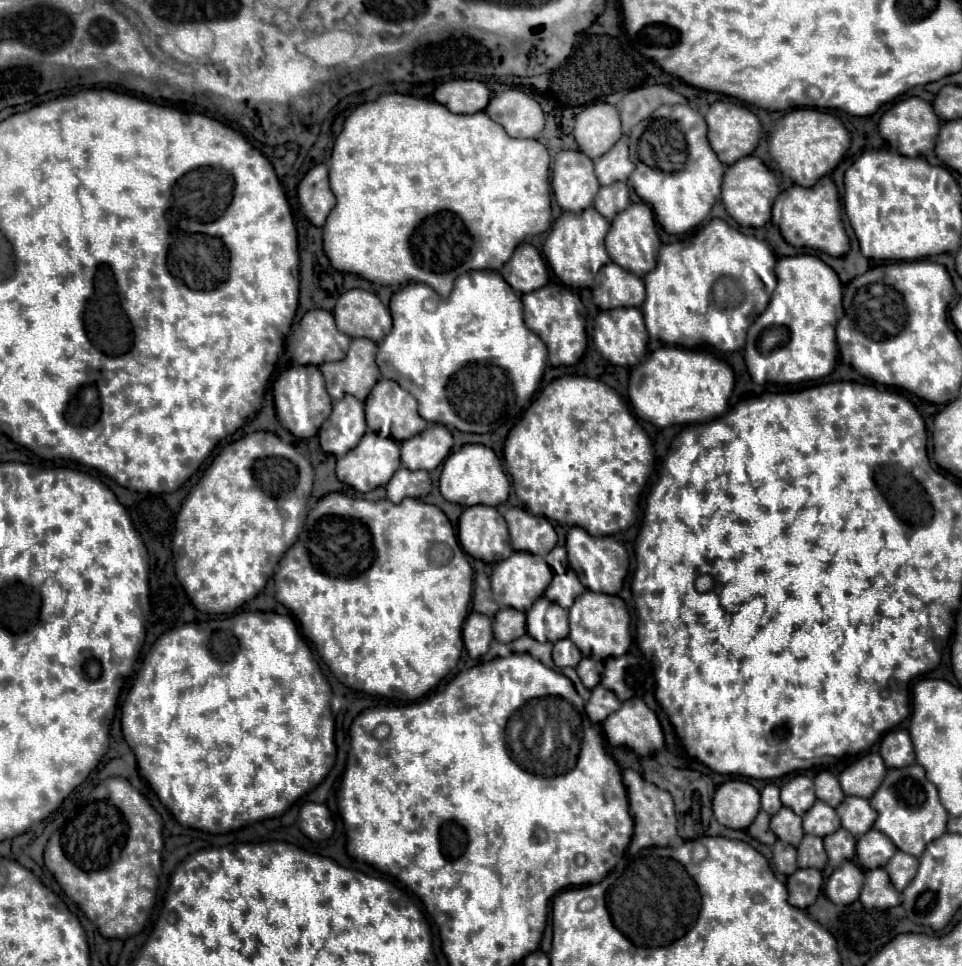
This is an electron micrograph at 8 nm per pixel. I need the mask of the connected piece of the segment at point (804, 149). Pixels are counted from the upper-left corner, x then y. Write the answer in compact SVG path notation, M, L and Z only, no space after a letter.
M800 108L788 112L782 120L778 120L776 130L770 134L770 156L778 164L780 172L794 180L798 186L814 186L818 178L830 174L847 156L850 148L850 134L844 124L820 110Z

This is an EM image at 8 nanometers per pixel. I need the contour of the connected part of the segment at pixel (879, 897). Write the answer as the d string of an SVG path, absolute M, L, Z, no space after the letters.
M884 868L864 872L864 888L860 892L860 902L866 908L894 908L900 904L900 892L892 886L888 872Z

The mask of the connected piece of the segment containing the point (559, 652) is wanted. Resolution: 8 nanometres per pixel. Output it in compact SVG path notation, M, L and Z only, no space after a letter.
M562 638L562 640L558 640L556 644L554 644L554 652L552 652L552 656L554 656L554 664L556 666L576 666L580 660L582 660L582 654L580 654L580 650L574 646L574 642L570 640L570 638Z

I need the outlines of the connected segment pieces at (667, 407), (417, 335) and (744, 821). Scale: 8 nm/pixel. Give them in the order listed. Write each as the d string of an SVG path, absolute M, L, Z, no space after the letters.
M662 346L654 350L630 376L628 396L638 418L656 426L710 422L724 414L734 388L732 368L718 356L702 350Z
M472 270L456 278L452 292L442 298L428 284L412 282L394 292L390 300L394 326L378 344L376 364L384 378L392 378L404 386L420 404L418 412L426 422L444 424L460 432L494 432L516 420L532 402L548 358L548 350L532 330L526 328L522 316L522 300L508 286L500 272Z
M742 780L724 782L714 794L714 816L732 830L746 830L760 810L758 790Z

